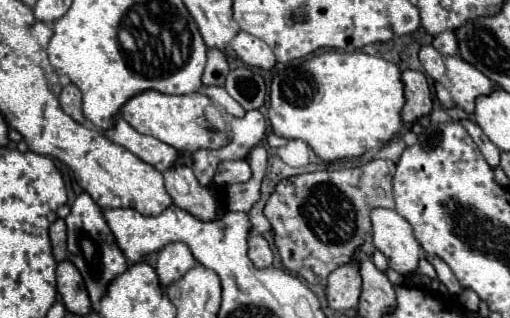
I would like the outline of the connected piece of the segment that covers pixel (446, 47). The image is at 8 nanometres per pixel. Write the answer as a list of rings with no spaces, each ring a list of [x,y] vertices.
[[[444,31],[432,39],[432,47],[436,47],[442,55],[458,55],[456,37],[452,31]]]

